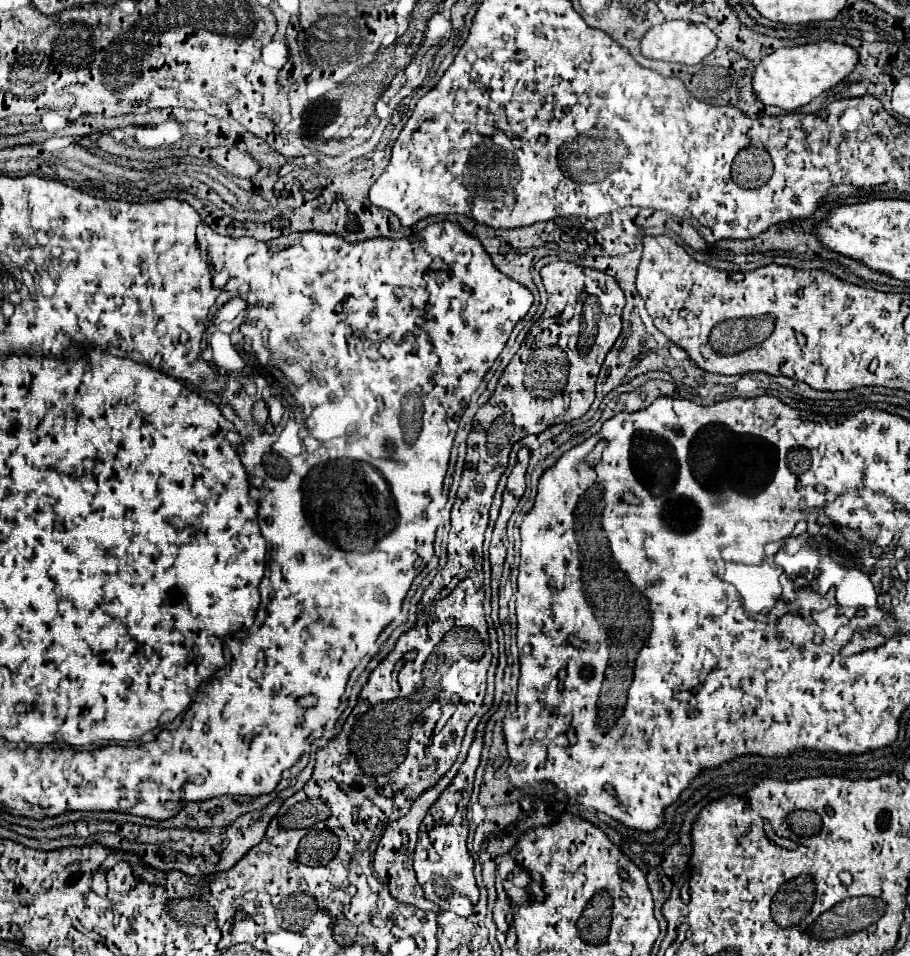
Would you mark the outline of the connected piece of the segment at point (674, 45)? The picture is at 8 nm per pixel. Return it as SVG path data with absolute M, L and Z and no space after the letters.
M667 20L653 26L641 40L643 56L679 64L699 64L717 46L717 34L705 24Z

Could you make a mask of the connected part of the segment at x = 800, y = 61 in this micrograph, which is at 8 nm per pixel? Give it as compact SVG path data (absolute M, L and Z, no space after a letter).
M815 42L793 48L779 48L771 52L755 68L753 92L757 92L757 98L763 100L765 104L773 104L793 112L799 106L809 104L825 90L835 88L839 82L843 82L855 70L857 62L859 62L859 52L847 44L837 44L837 42Z

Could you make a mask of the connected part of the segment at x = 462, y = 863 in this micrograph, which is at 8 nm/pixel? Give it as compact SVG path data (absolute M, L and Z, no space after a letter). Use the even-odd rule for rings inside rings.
M475 734L473 744L467 752L465 762L461 764L457 776L453 778L453 782L439 794L437 802L431 804L427 816L423 818L421 824L433 824L431 834L427 834L427 840L419 840L417 848L415 848L415 872L418 881L427 900L439 904L441 908L455 912L457 916L469 917L473 914L473 907L477 904L480 896L479 888L473 874L474 859L469 856L467 848L467 802L471 798L473 792L473 776L475 776L475 768L479 764L479 756L481 756L481 746L483 746L483 734ZM471 906L471 908L469 908Z

